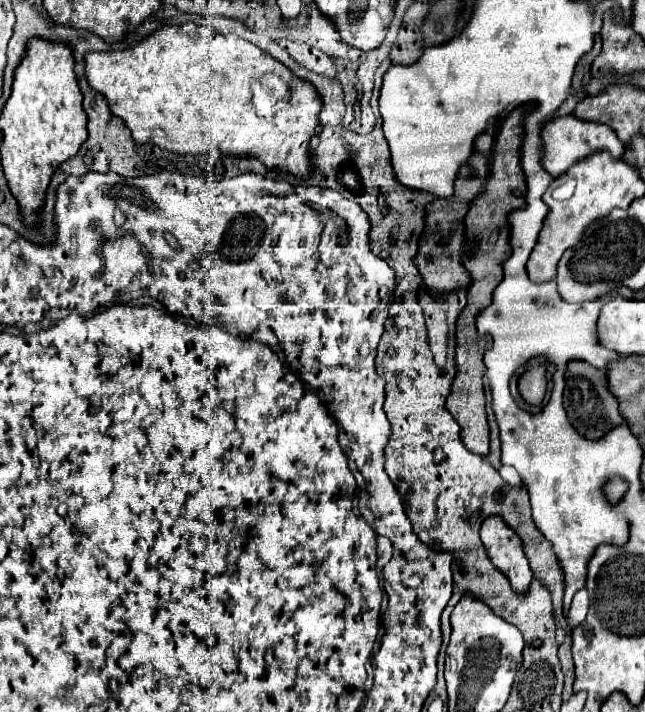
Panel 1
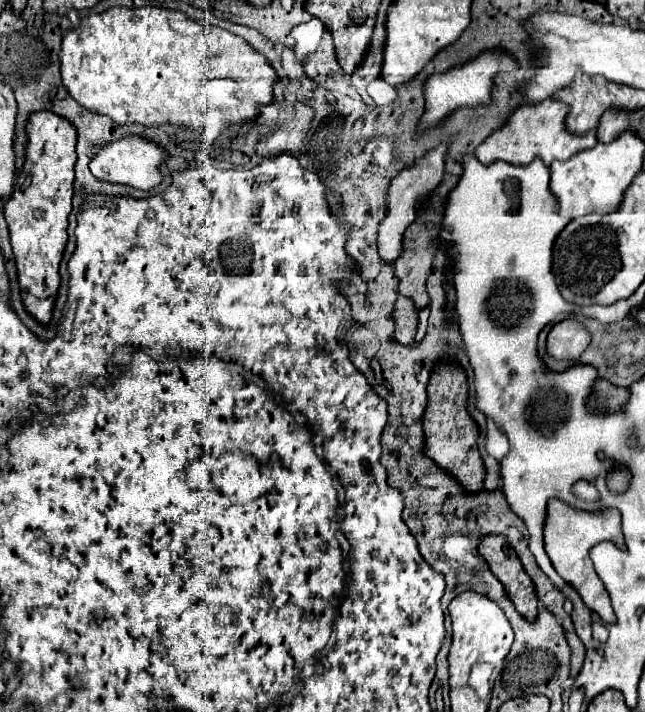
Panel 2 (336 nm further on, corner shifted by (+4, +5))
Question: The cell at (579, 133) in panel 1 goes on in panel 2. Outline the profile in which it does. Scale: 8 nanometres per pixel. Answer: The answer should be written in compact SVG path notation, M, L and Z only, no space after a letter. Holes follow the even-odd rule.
M545 99L535 105L523 103L501 129L493 131L485 139L485 143L481 143L475 149L475 157L481 163L493 163L501 159L511 165L529 165L533 159L541 159L549 167L553 161L567 161L575 153L595 147L597 143L595 131L585 133L585 135L573 135L567 131L565 127L567 113L569 113L569 105L557 99Z

